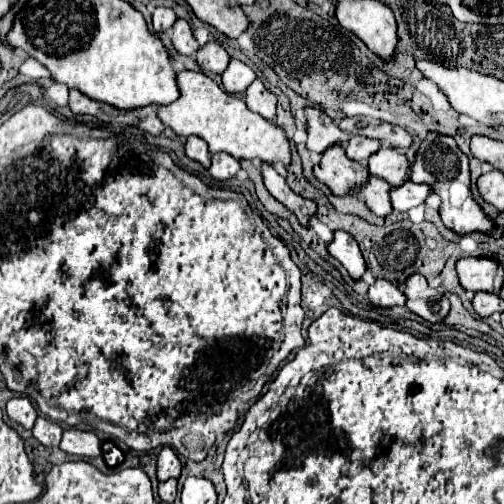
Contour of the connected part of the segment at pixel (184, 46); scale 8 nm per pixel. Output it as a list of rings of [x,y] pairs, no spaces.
[[[180,18],[172,26],[172,44],[174,44],[176,52],[184,54],[184,56],[190,56],[200,48],[198,42],[194,40],[194,36],[192,36],[190,24],[186,20],[180,20]]]

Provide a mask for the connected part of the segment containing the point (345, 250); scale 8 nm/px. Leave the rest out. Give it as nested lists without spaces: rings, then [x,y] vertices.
[[[344,230],[334,232],[334,240],[328,244],[328,254],[334,256],[352,278],[360,278],[366,270],[366,262],[356,240]]]

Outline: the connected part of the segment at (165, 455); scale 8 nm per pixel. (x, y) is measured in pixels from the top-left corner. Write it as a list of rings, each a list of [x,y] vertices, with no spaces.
[[[164,446],[160,450],[160,454],[158,454],[158,472],[156,472],[158,480],[164,482],[168,478],[178,478],[180,476],[180,468],[182,468],[182,464],[180,464],[176,452],[172,448]]]

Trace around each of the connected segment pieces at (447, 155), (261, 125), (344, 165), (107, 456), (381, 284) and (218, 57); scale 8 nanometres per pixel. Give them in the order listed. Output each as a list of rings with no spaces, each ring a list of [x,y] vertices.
[[[428,132],[428,136],[422,140],[416,162],[410,170],[412,182],[432,184],[432,192],[440,196],[440,218],[446,228],[454,230],[456,234],[468,234],[468,232],[488,232],[494,236],[500,236],[500,230],[494,228],[490,218],[482,212],[482,208],[474,202],[470,194],[470,170],[468,170],[468,156],[458,148],[456,140],[438,132]]]
[[[178,72],[176,82],[180,88],[180,98],[174,100],[174,104],[166,104],[164,108],[156,106],[156,112],[160,120],[178,136],[200,136],[202,140],[206,140],[210,154],[228,152],[234,158],[260,160],[268,164],[280,162],[282,166],[290,164],[290,148],[282,128],[248,110],[240,96],[224,92],[212,78],[204,76],[202,72]]]
[[[334,144],[322,154],[322,160],[314,166],[314,176],[326,184],[336,196],[348,194],[348,190],[360,188],[368,180],[368,170],[344,154],[340,144]]]
[[[113,446],[109,452],[104,453],[104,460],[109,467],[120,465],[124,459],[125,454],[117,446]]]
[[[378,278],[370,288],[368,288],[368,300],[374,304],[374,306],[396,306],[396,304],[404,304],[406,298],[404,294],[398,290],[398,286],[394,286],[392,282],[388,280],[382,280]]]
[[[208,42],[196,52],[196,62],[202,68],[202,72],[216,72],[222,74],[226,66],[230,64],[230,56],[218,42]]]

